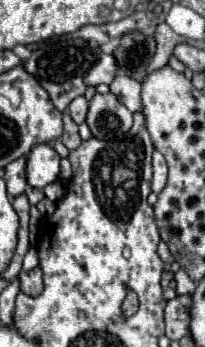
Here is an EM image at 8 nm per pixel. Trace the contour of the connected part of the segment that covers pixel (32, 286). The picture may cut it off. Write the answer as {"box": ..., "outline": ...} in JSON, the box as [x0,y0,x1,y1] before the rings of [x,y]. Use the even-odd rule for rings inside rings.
{"box":[18,268,42,296],"outline":[[[36,268],[36,272],[20,272],[18,280],[20,280],[22,292],[26,292],[30,296],[40,294],[40,288],[42,288],[42,270],[40,268]]]}

